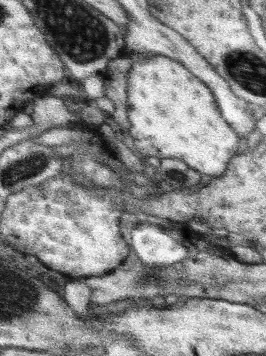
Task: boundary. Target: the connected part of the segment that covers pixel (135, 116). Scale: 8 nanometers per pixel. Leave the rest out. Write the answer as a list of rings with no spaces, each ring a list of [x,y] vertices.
[[[154,55],[132,65],[127,74],[127,107],[127,119],[131,126],[128,134],[136,146],[135,152],[144,159],[149,156],[177,158],[202,174],[217,177],[236,155],[240,136],[222,118],[212,91],[180,62]]]

